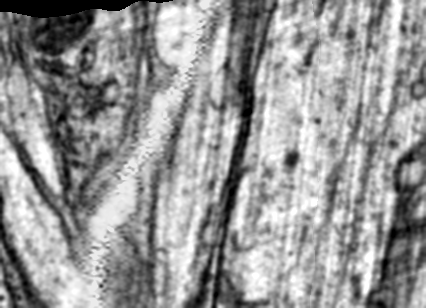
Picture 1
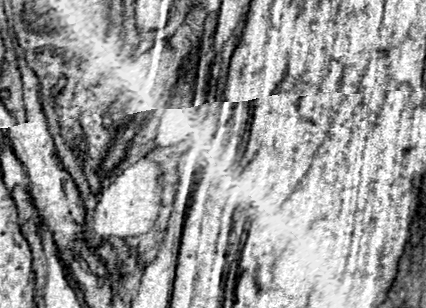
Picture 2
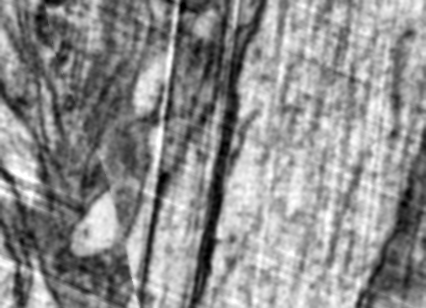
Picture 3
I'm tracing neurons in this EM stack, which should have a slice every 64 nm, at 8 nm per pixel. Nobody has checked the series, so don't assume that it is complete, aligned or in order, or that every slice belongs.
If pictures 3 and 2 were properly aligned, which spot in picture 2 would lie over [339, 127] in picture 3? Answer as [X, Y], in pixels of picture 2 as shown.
[355, 138]

